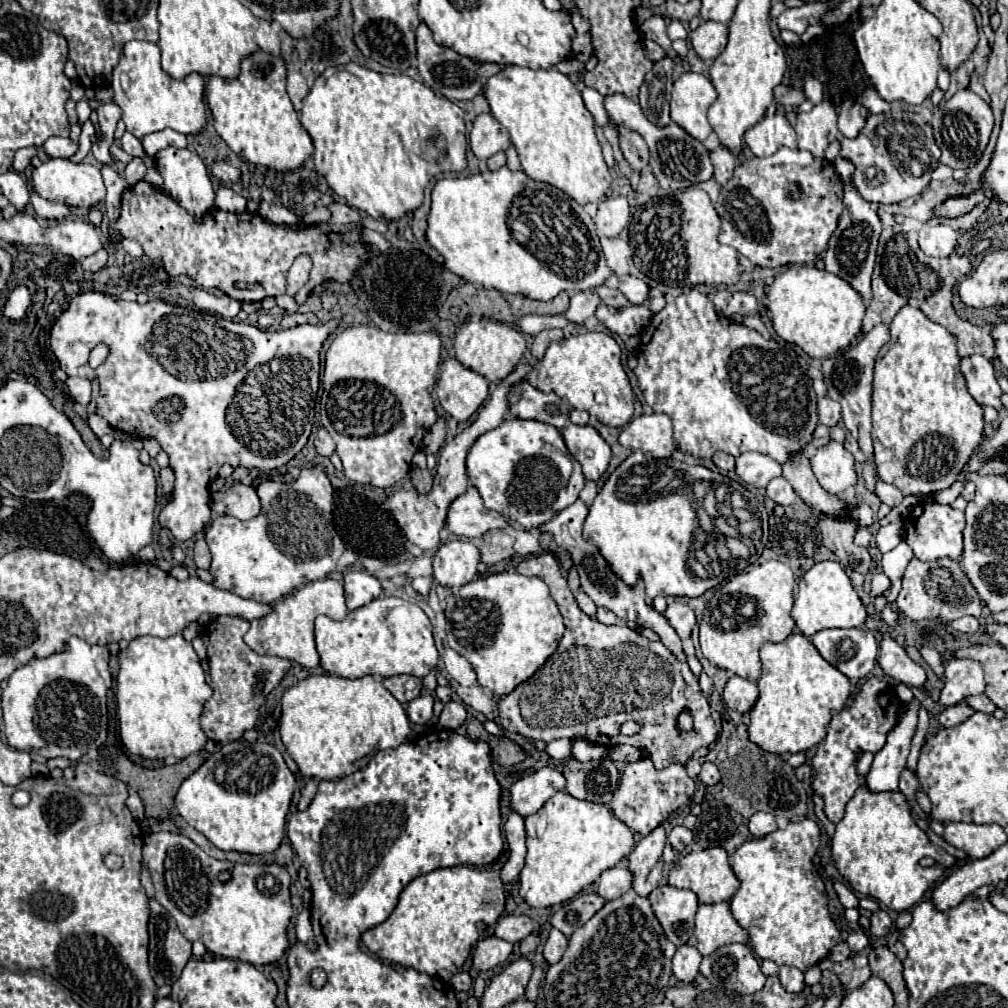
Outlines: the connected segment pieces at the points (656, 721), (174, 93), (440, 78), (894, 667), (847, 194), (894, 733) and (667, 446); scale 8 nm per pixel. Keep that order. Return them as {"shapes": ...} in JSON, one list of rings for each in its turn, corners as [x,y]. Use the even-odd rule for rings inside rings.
{"shapes":[[[[552,553],[524,559],[520,565],[524,575],[536,575],[550,587],[550,595],[564,617],[566,633],[558,649],[554,651],[554,655],[528,681],[520,683],[512,693],[500,699],[498,703],[500,723],[506,731],[514,731],[528,739],[540,739],[544,743],[554,739],[564,739],[564,737],[586,739],[586,741],[604,745],[608,749],[620,743],[630,743],[632,747],[648,751],[656,769],[664,769],[672,763],[684,765],[696,749],[710,747],[716,741],[718,731],[714,727],[714,719],[710,717],[708,701],[700,691],[698,679],[694,677],[694,673],[686,663],[680,663],[660,641],[648,641],[638,631],[626,625],[602,625],[596,619],[582,613],[576,605],[572,591],[566,585],[566,577],[560,571],[560,563]],[[682,711],[688,711],[692,715],[694,719],[692,731],[680,733],[676,729],[676,719]],[[626,721],[638,721],[644,725],[644,729],[634,737],[626,737],[620,733],[620,727]]],[[[128,41],[124,45],[120,63],[112,73],[112,89],[114,103],[122,109],[126,131],[138,139],[166,127],[184,135],[196,135],[206,123],[204,79],[198,73],[190,73],[184,79],[172,79],[166,75],[160,67],[160,49],[156,43]]],[[[420,23],[416,29],[416,49],[418,49],[418,73],[422,75],[424,85],[430,87],[434,93],[438,93],[450,101],[466,101],[466,99],[474,99],[476,95],[482,93],[484,81],[480,81],[480,77],[476,73],[480,63],[472,61],[468,57],[462,57],[448,47],[440,47],[434,41],[432,31],[428,29],[426,23]]],[[[882,633],[878,665],[888,677],[896,679],[896,683],[900,681],[910,687],[918,687],[926,683],[924,669],[906,655],[904,647],[898,645],[890,633]]],[[[836,157],[834,167],[836,167],[836,173],[844,181],[844,211],[840,215],[840,223],[838,223],[834,235],[830,237],[830,245],[828,245],[828,251],[824,255],[824,263],[826,263],[826,269],[830,273],[838,275],[852,289],[856,289],[864,303],[870,303],[872,301],[870,277],[872,277],[872,269],[874,269],[874,261],[876,261],[876,247],[878,247],[878,237],[880,237],[882,225],[880,225],[876,211],[870,207],[870,203],[864,201],[860,197],[860,193],[850,185],[850,177],[854,171],[852,163]]],[[[918,699],[904,705],[904,715],[900,723],[890,731],[888,741],[882,751],[874,755],[872,769],[868,773],[866,785],[870,791],[898,791],[900,771],[906,767],[906,757],[910,753],[910,741],[918,723]]],[[[640,415],[638,419],[632,419],[618,437],[620,445],[628,449],[640,449],[644,455],[652,459],[664,459],[670,457],[674,447],[672,439],[672,421],[668,415]]]]}

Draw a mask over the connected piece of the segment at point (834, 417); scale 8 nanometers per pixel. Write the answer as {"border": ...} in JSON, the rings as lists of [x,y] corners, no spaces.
{"border":[[[828,397],[818,399],[818,421],[822,425],[832,427],[832,425],[836,425],[840,421],[840,417],[842,417],[840,415],[840,405],[836,401],[832,401]]]}

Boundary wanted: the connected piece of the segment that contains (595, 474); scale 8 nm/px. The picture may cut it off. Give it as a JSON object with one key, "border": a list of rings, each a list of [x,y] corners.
{"border":[[[566,425],[562,431],[570,455],[582,465],[582,473],[588,481],[600,481],[610,463],[610,447],[598,435],[594,427],[588,425]]]}

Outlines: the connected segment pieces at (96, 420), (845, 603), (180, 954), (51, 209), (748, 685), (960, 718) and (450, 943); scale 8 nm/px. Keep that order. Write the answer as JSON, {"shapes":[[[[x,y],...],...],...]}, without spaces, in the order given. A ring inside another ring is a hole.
{"shapes":[[[[88,415],[88,425],[90,425],[90,429],[92,429],[98,437],[102,437],[104,433],[112,433],[110,423],[108,423],[106,419],[102,419],[100,415]]],[[[838,561],[816,563],[812,569],[804,573],[798,587],[800,589],[794,599],[792,619],[802,635],[812,637],[822,629],[832,629],[832,627],[852,629],[852,627],[860,627],[866,621],[866,609]]],[[[154,897],[150,899],[148,933],[150,933],[150,973],[158,987],[172,985],[182,975],[182,969],[186,967],[188,959],[192,957],[192,943],[178,931],[172,915]]],[[[35,192],[30,194],[30,203],[36,211],[38,217],[42,219],[64,219],[70,215],[70,207],[64,205],[64,203],[56,203],[56,201],[48,201],[48,199],[42,199],[40,195]]],[[[734,675],[726,683],[722,699],[726,701],[728,709],[738,711],[738,713],[748,713],[758,699],[758,687],[754,681],[748,681],[744,677]]],[[[958,703],[958,705],[952,705],[952,707],[946,707],[942,711],[942,715],[938,717],[938,721],[942,723],[942,727],[956,727],[960,723],[964,723],[968,717],[974,715],[974,709],[966,703]]],[[[458,865],[448,869],[436,869],[432,873],[420,875],[414,881],[410,881],[400,893],[398,905],[392,911],[392,915],[384,923],[368,929],[362,935],[362,941],[376,957],[384,957],[386,961],[448,981],[464,965],[472,945],[484,935],[486,925],[490,925],[492,931],[502,913],[504,913],[504,889],[496,867]]]]}

